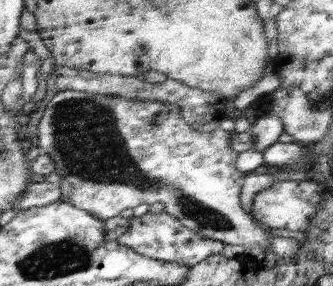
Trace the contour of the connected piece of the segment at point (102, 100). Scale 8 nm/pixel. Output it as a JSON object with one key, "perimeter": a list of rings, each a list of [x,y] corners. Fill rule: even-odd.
{"perimeter":[[[63,90],[55,93],[53,98],[49,101],[44,114],[37,127],[36,138],[34,140],[34,148],[39,151],[45,152],[53,158],[55,162],[55,172],[60,174],[62,178],[65,178],[69,184],[73,187],[73,193],[70,198],[66,200],[75,207],[79,207],[80,210],[90,212],[91,215],[95,215],[96,218],[101,219],[103,222],[118,217],[123,210],[133,209],[141,204],[157,204],[161,203],[165,205],[164,212],[169,215],[173,215],[179,222],[185,227],[189,227],[196,236],[202,236],[204,239],[210,239],[215,242],[221,242],[223,245],[232,244],[244,246],[247,252],[256,245],[268,250],[267,238],[272,238],[272,251],[280,258],[280,260],[294,260],[296,258],[296,252],[300,250],[298,241],[293,238],[280,238],[267,232],[265,228],[260,228],[252,220],[251,214],[247,213],[240,204],[240,193],[244,183],[243,172],[239,172],[235,168],[235,161],[237,161],[237,155],[239,152],[231,150],[231,133],[229,131],[217,128],[211,132],[197,132],[193,130],[185,120],[183,116],[179,114],[179,105],[173,103],[159,102],[155,99],[127,99],[119,97],[117,95],[104,95],[101,93],[79,92],[76,90]]]}

